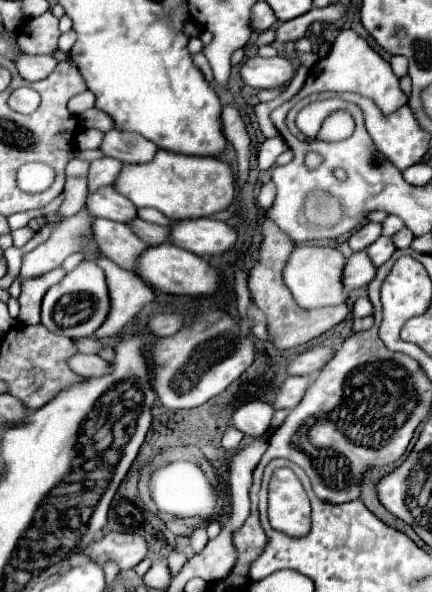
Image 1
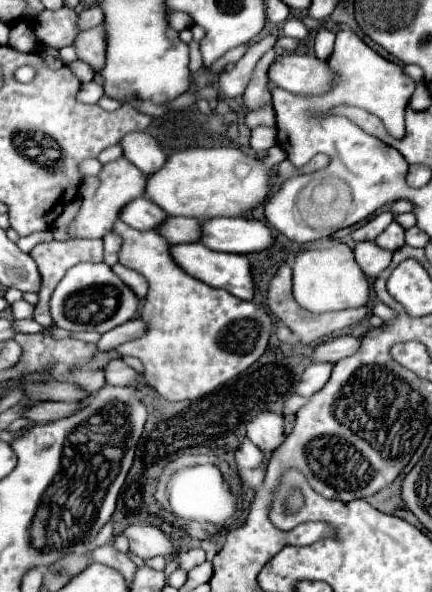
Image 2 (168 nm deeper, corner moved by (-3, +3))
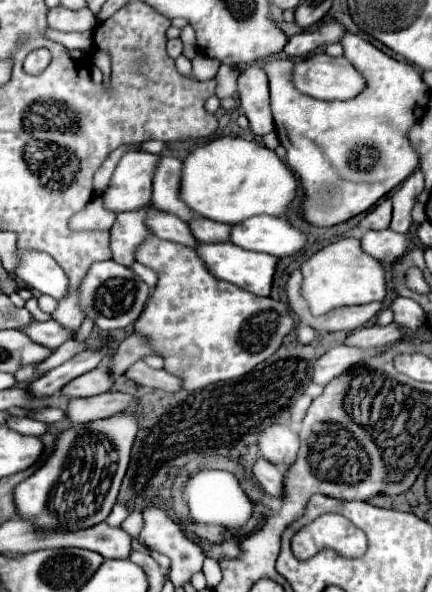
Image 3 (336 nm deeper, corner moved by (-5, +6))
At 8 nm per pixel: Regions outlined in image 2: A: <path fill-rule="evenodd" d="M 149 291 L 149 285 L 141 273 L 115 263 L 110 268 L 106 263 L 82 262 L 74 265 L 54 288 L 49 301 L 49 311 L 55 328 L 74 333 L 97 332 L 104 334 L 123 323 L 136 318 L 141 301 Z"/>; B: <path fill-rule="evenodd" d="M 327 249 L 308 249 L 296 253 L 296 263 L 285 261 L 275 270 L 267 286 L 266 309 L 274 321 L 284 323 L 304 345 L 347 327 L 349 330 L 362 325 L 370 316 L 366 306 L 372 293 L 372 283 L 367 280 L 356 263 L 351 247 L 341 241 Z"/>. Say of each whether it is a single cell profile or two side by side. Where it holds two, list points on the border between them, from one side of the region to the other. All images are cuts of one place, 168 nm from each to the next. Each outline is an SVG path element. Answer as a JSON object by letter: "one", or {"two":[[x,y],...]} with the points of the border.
{"A":{"two":[[111,268],[126,285],[140,302]]},"B":{"two":[[292,263],[292,294],[305,309],[318,313],[365,306]]}}

